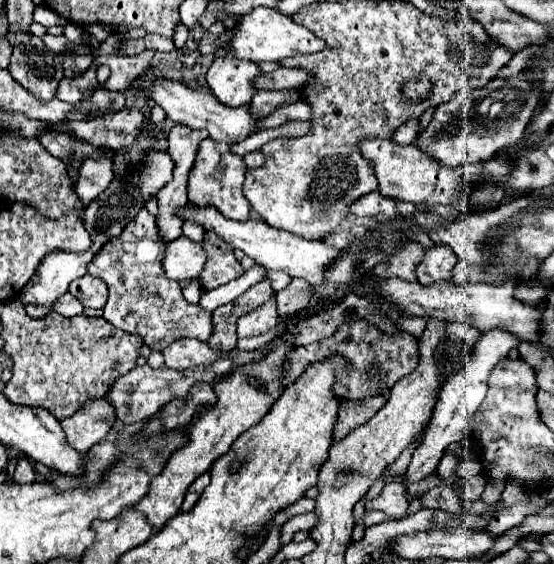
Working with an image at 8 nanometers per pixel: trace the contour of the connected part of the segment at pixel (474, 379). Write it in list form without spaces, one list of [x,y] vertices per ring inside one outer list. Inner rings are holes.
[[[494,329],[494,331],[484,331],[480,335],[480,339],[476,341],[474,345],[474,353],[470,355],[470,361],[466,363],[466,367],[454,375],[450,375],[440,391],[440,397],[436,401],[436,407],[434,407],[434,413],[432,413],[432,419],[424,431],[424,437],[420,441],[420,445],[416,447],[414,455],[412,455],[412,461],[408,465],[408,477],[410,481],[420,481],[422,477],[430,475],[436,471],[436,465],[442,457],[442,451],[450,445],[450,443],[456,443],[464,437],[464,433],[468,431],[470,427],[470,419],[472,415],[476,413],[476,409],[480,407],[480,403],[484,401],[486,397],[486,391],[488,391],[488,377],[490,377],[490,371],[508,355],[510,349],[518,347],[520,339],[514,339],[514,335],[510,335],[508,331],[502,331],[502,329]]]

